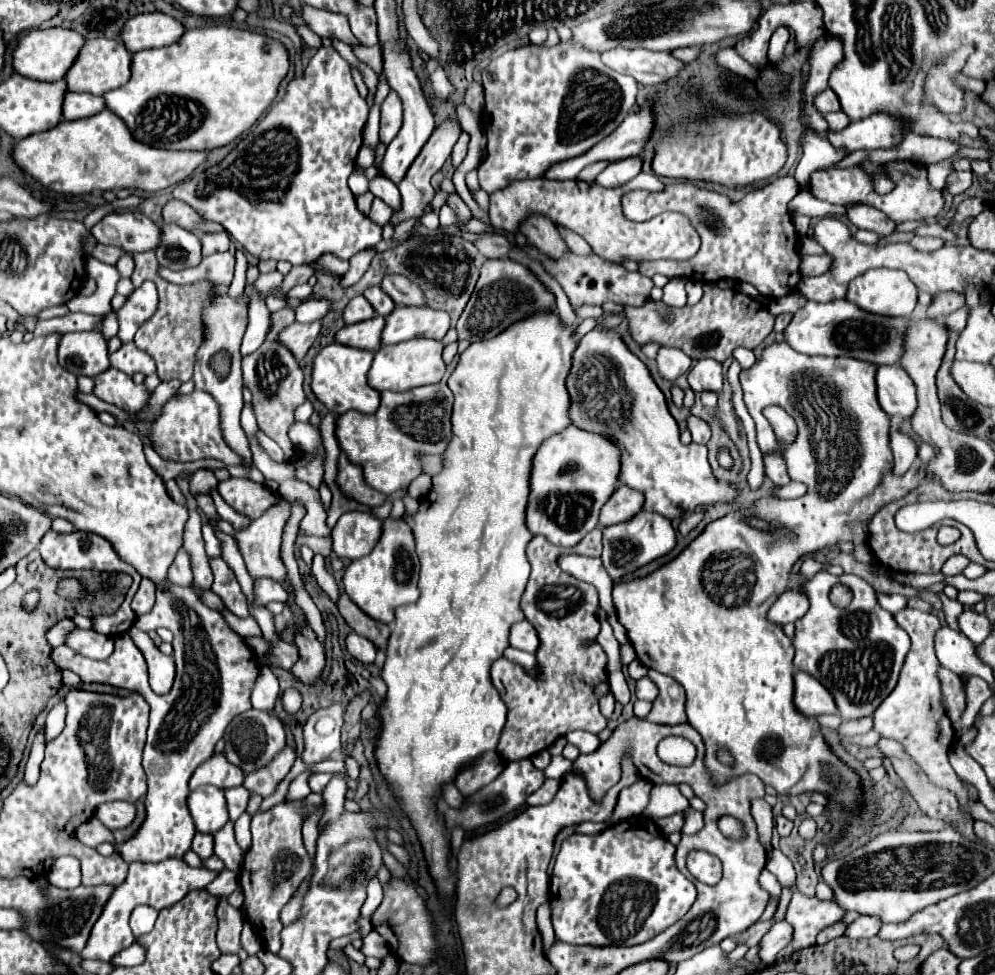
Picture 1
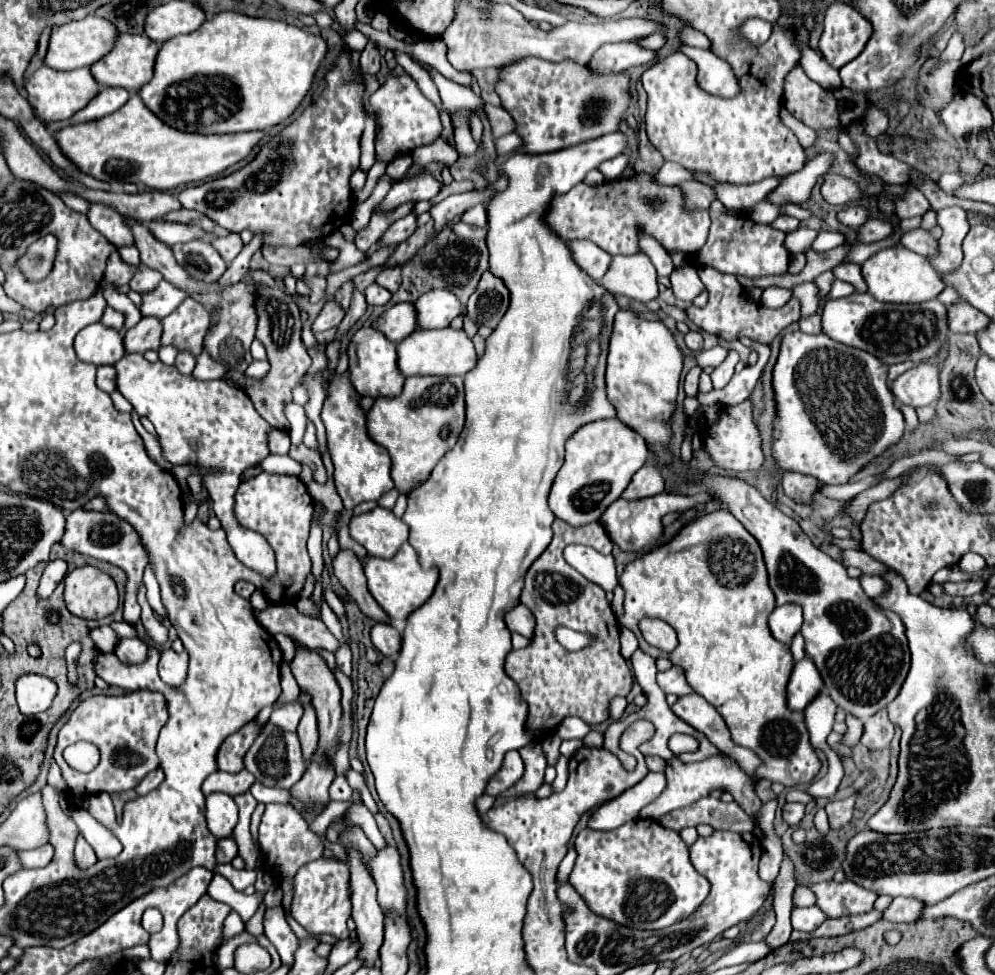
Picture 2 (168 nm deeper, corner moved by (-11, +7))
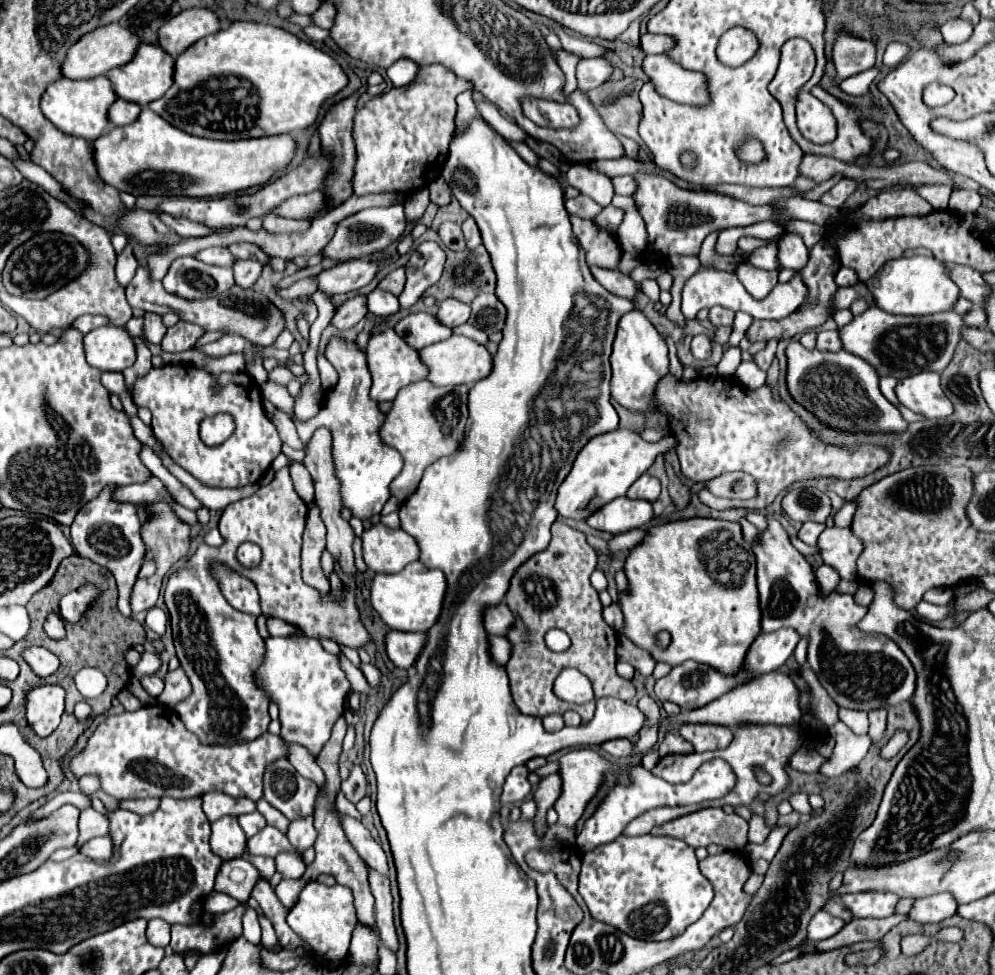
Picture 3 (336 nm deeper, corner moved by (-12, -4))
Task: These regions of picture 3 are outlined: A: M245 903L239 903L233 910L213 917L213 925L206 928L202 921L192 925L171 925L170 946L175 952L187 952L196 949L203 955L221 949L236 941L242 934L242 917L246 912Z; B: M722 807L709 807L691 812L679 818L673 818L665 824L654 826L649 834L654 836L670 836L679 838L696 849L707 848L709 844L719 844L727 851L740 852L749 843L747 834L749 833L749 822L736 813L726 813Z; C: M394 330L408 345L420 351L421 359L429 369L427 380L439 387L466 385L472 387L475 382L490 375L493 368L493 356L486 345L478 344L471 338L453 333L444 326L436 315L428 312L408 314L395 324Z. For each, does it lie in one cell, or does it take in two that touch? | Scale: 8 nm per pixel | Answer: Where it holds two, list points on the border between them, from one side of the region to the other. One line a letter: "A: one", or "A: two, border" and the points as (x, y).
A: one
B: one
C: two, border (452, 332), (446, 339), (425, 345), (419, 350)

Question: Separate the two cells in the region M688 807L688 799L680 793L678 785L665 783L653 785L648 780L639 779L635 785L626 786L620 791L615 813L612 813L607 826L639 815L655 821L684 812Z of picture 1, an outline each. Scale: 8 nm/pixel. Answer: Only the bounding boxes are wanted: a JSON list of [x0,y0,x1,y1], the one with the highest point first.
[[607,779,653,826],[642,784,688,821]]

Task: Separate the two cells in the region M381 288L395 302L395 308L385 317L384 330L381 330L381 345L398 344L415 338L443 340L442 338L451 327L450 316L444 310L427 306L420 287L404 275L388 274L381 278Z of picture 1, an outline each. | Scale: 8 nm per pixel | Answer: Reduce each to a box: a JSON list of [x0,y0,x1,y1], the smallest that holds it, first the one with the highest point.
[[381,274,425,306],[381,306,451,345]]

